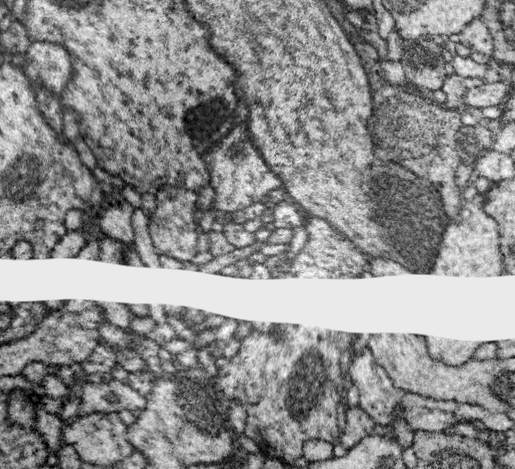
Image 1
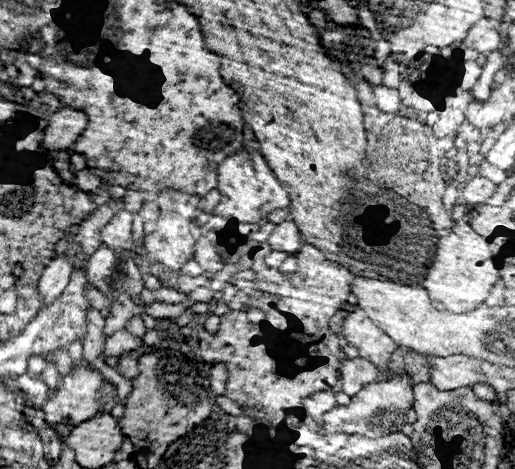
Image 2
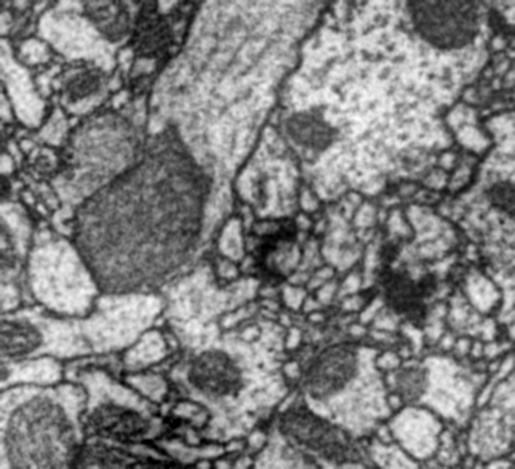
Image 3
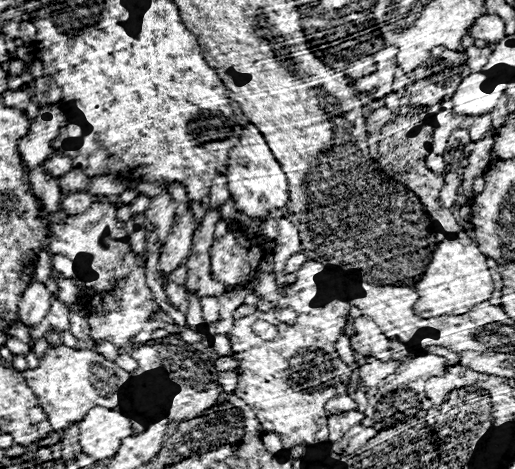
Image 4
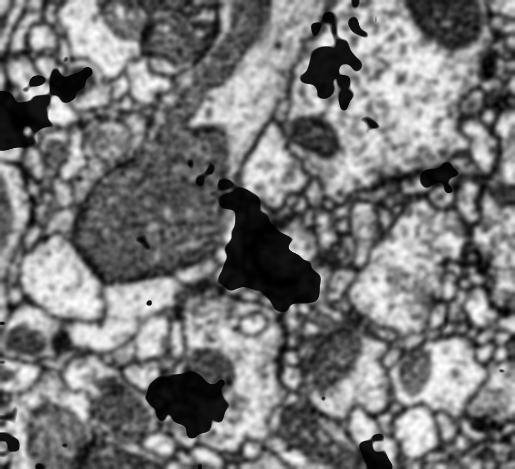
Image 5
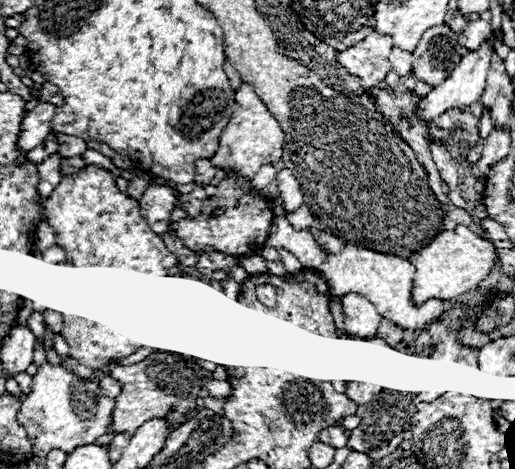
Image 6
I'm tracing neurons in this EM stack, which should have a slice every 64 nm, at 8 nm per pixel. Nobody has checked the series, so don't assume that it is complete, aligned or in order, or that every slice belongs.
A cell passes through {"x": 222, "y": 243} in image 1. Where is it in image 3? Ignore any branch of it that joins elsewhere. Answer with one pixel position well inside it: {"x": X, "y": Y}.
{"x": 310, "y": 262}

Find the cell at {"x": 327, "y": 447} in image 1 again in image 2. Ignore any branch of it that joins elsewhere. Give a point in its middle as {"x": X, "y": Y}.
{"x": 316, "y": 406}

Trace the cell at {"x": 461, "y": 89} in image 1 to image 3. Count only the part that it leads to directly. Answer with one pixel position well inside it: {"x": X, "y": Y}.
{"x": 52, "y": 131}

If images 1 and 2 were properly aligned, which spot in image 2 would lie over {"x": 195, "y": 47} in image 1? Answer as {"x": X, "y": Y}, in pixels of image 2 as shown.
{"x": 206, "y": 79}

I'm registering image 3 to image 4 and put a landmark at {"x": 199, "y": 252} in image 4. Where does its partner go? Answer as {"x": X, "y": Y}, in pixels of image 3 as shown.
{"x": 317, "y": 249}

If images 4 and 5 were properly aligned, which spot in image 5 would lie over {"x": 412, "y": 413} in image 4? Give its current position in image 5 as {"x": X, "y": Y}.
{"x": 107, "y": 430}

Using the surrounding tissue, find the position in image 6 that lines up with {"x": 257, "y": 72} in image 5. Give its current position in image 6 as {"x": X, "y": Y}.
{"x": 260, "y": 42}

